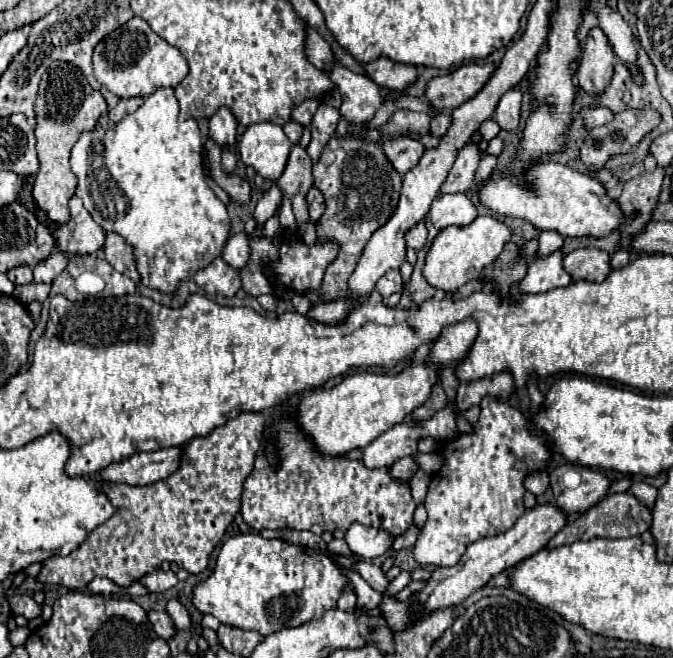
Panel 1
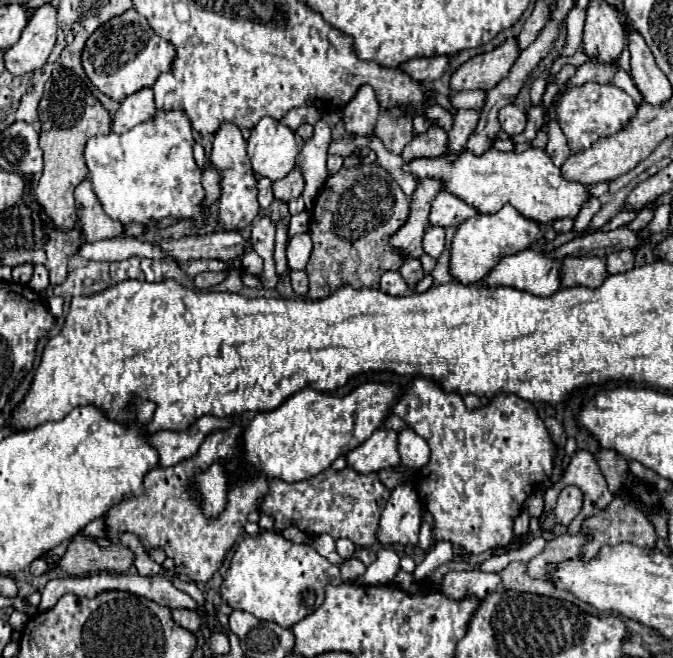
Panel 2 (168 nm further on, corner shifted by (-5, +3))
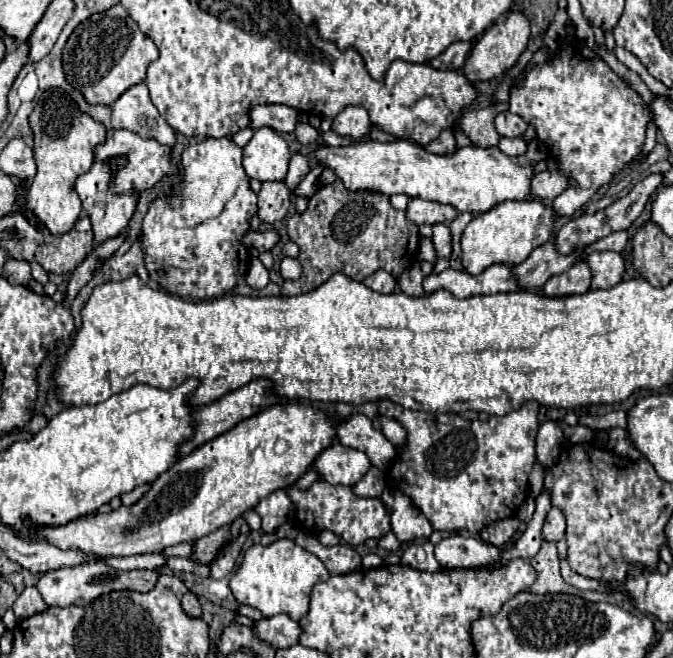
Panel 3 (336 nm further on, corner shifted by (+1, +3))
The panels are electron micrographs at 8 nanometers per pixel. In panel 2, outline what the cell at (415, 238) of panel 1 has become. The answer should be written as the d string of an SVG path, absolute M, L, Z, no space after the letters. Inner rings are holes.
M428 226L424 238L422 238L422 248L428 256L438 258L440 252L444 250L444 228L440 226Z

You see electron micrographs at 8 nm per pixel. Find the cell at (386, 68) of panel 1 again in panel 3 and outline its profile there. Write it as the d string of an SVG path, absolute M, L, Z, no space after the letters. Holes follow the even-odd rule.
M454 42L448 46L448 50L444 50L440 56L430 60L430 66L438 70L458 70L464 66L472 46L474 42Z

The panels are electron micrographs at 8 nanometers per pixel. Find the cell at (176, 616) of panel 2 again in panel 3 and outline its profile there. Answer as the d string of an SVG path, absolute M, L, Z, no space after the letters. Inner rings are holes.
M186 592L186 594L184 594L184 598L182 598L182 608L184 608L184 612L186 612L188 616L194 616L194 618L202 616L202 606L200 606L200 602L198 602L198 598L196 598L194 592Z

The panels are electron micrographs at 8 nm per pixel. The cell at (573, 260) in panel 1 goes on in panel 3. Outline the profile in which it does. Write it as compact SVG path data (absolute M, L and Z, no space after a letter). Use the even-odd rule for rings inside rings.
M580 262L580 264L574 264L564 274L552 276L544 284L542 292L546 296L572 296L572 294L582 294L582 292L588 292L590 290L590 280L592 280L592 274L590 274L588 264L586 262Z

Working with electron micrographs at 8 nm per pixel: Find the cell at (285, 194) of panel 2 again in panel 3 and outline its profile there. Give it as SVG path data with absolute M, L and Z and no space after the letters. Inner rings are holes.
M264 182L258 192L258 218L266 224L280 222L290 208L290 190L284 182Z

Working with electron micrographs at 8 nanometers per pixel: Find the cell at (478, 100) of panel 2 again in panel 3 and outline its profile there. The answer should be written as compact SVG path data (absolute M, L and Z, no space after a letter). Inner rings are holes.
M500 112L496 116L496 130L500 136L506 136L506 138L522 136L526 132L526 128L528 128L528 124L512 112Z

